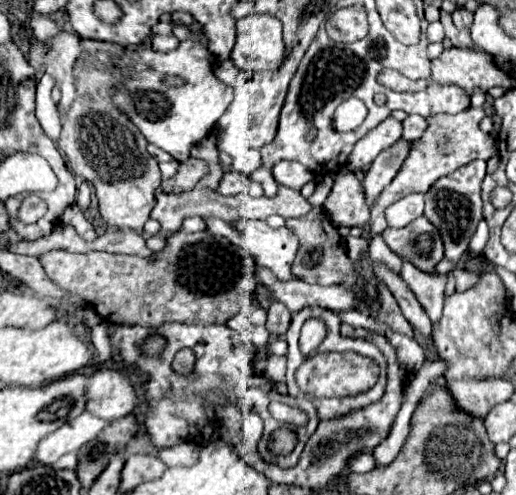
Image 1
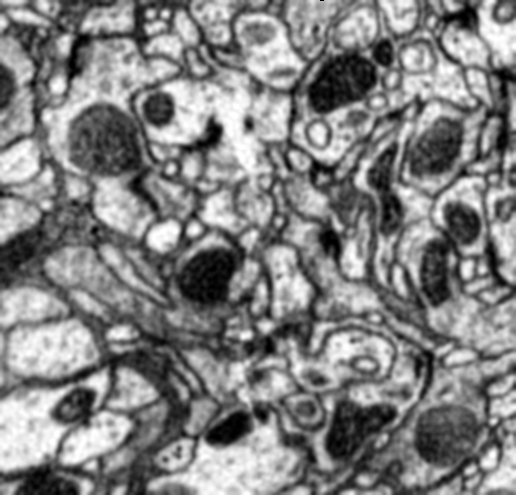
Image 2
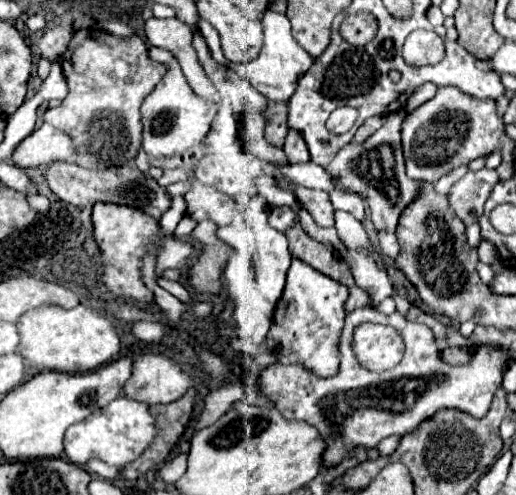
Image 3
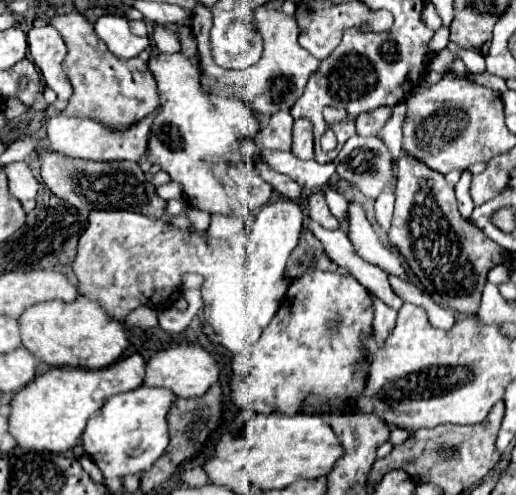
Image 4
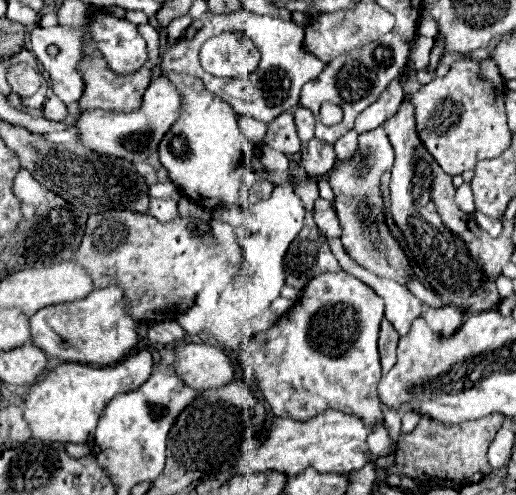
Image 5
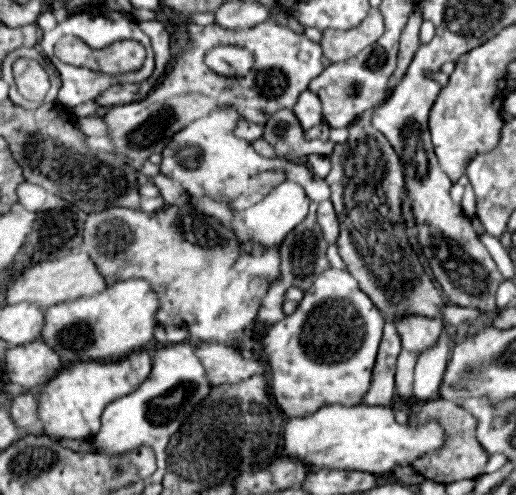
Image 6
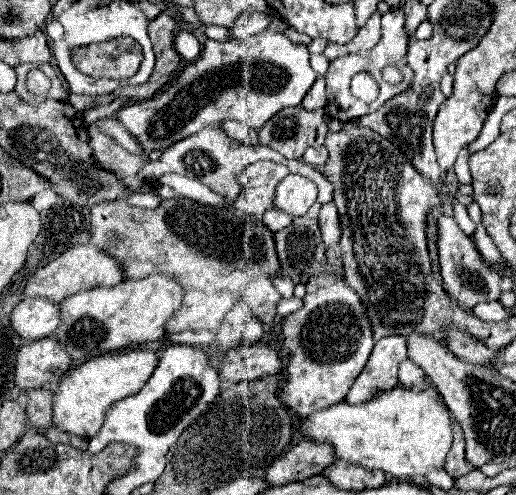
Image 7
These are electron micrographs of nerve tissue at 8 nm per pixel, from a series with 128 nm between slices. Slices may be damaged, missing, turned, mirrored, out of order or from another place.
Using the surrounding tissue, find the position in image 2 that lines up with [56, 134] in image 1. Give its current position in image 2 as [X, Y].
[53, 133]

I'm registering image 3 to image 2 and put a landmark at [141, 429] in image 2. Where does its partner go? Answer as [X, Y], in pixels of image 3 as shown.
[139, 432]

